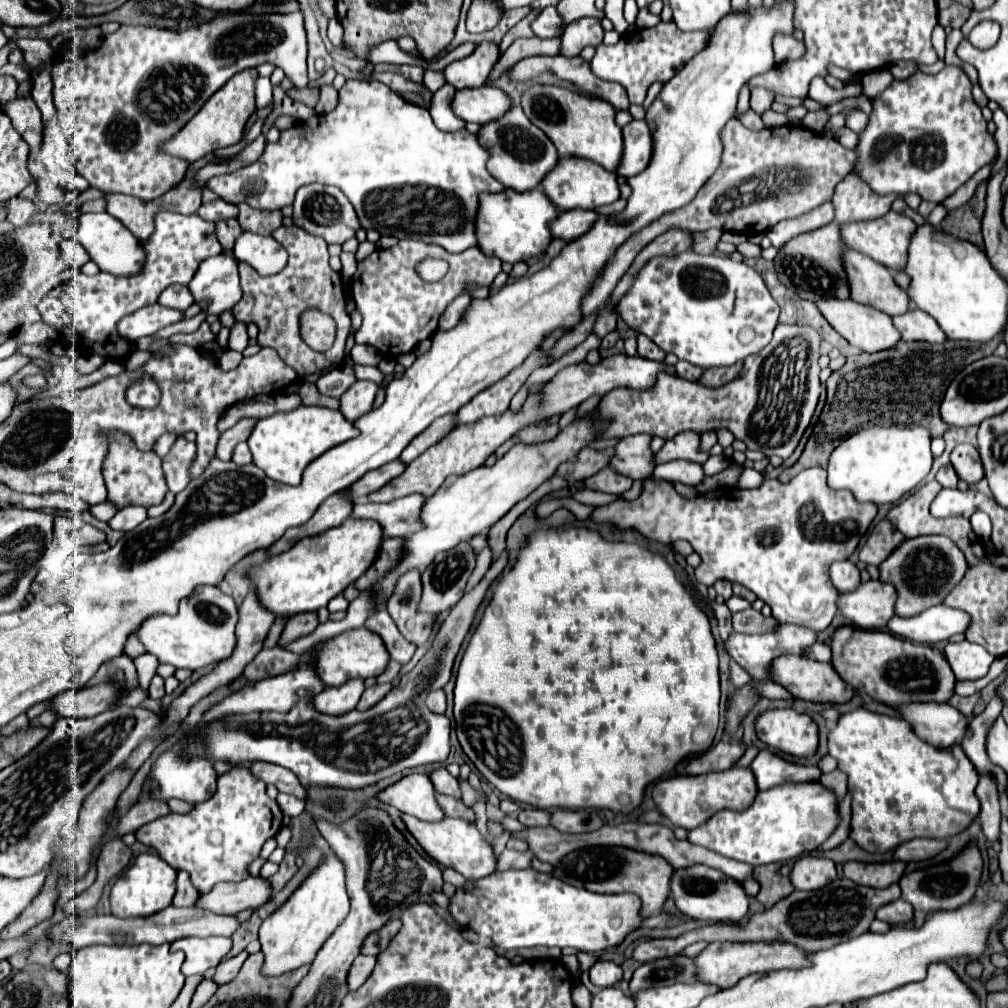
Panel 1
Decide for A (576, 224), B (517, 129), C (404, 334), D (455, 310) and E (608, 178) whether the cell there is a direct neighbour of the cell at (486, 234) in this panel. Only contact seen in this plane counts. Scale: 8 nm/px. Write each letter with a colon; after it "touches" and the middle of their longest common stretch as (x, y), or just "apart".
A: touches (550, 222)
B: touches (520, 191)
C: touches (489, 255)
D: apart
E: touches (548, 198)

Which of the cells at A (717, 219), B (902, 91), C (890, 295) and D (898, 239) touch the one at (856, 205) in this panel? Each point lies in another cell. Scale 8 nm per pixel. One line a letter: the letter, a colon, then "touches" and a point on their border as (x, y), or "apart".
A: touches (838, 183)
B: touches (872, 188)
C: apart
D: touches (867, 219)

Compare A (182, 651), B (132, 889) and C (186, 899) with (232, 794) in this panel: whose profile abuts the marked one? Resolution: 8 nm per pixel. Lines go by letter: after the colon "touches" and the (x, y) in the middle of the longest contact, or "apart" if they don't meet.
A: apart
B: touches (165, 861)
C: touches (190, 880)

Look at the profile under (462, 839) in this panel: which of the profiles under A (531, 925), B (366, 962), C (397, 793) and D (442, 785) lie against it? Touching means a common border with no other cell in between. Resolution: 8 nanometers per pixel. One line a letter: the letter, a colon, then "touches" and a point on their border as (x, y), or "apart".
A: touches (482, 877)
B: apart
C: touches (423, 819)
D: apart

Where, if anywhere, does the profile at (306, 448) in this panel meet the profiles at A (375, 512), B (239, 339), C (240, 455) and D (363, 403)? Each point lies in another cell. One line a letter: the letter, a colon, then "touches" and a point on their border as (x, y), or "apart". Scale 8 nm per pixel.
A: apart
B: apart
C: touches (249, 450)
D: touches (345, 417)

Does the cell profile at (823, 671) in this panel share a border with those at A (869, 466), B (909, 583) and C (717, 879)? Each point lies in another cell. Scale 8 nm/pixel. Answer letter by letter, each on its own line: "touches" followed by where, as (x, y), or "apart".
A: apart
B: apart
C: apart

